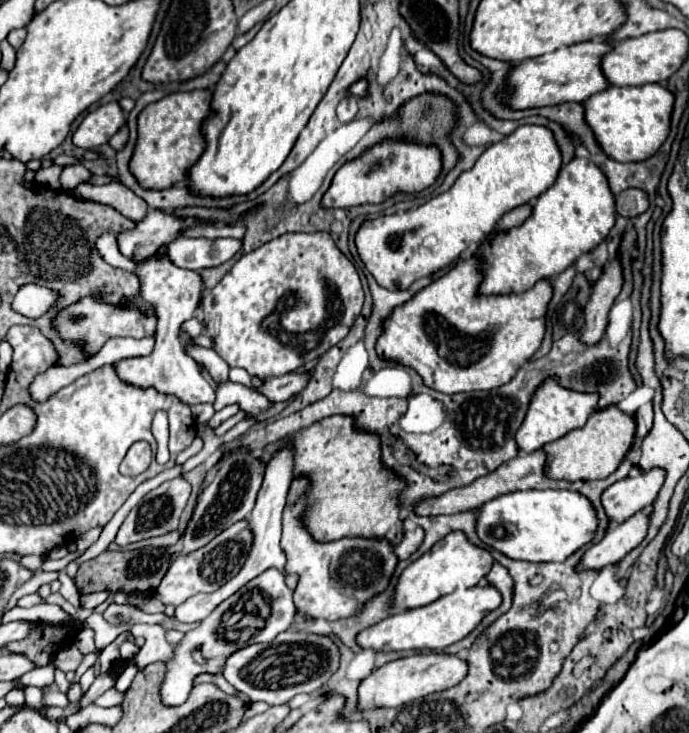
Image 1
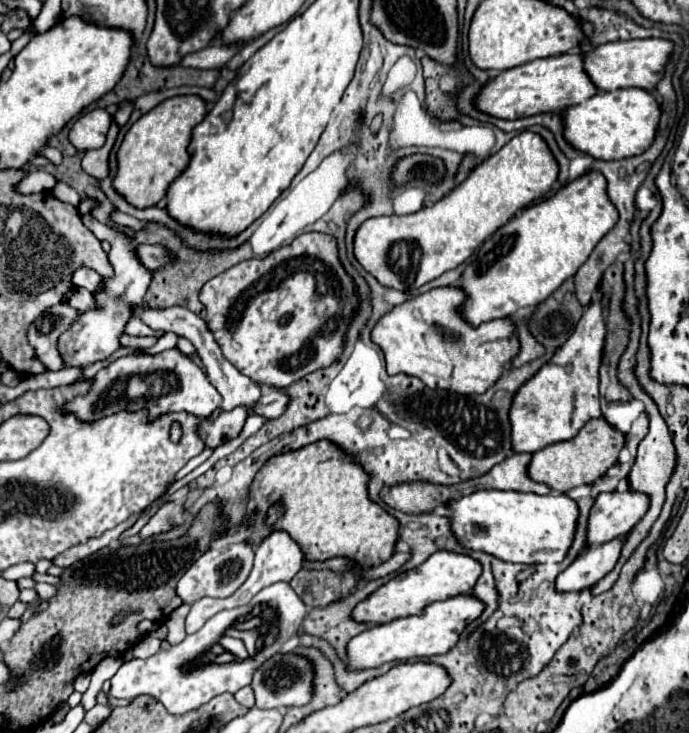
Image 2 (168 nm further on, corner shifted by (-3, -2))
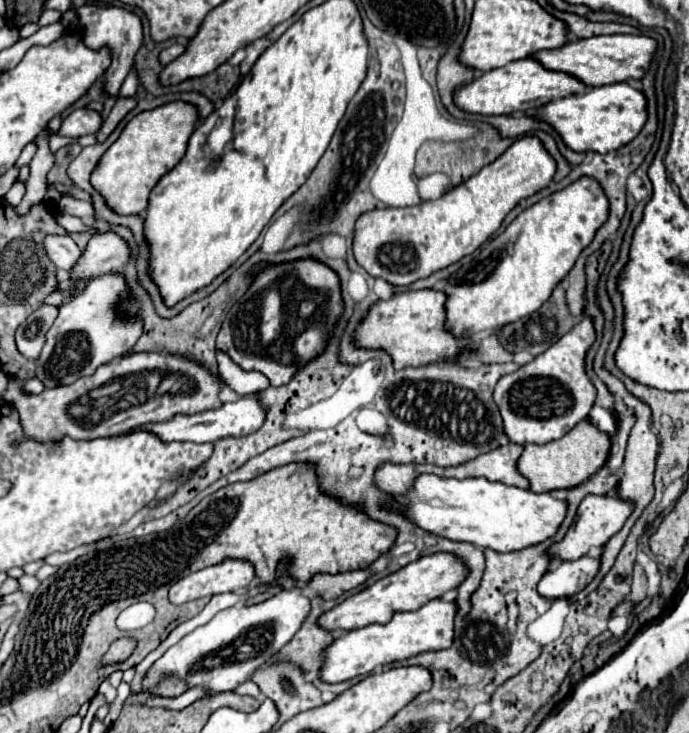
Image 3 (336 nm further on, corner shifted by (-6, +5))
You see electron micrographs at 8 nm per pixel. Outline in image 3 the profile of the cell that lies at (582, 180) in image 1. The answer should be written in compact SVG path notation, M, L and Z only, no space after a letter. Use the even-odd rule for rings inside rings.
M580 177L578 181L574 181L572 185L564 187L562 191L556 191L554 195L544 197L544 199L540 199L538 203L534 203L532 207L524 209L524 211L504 229L502 235L498 235L498 237L494 237L492 241L488 241L488 245L484 245L484 247L478 251L478 255L476 255L470 263L464 263L464 265L448 279L448 283L446 283L446 287L444 287L444 293L448 295L448 301L446 301L446 325L448 325L448 329L450 329L456 337L470 337L470 335L474 335L474 333L478 333L478 331L494 329L494 327L498 327L498 325L506 325L506 323L518 321L520 317L526 317L526 315L532 315L534 311L538 311L538 309L542 307L542 303L550 297L552 289L554 289L554 287L568 275L568 271L574 267L578 255L592 243L596 231L606 223L606 213L610 213L610 203L606 201L606 193L602 193L602 187L598 185L598 181L594 181L594 177Z

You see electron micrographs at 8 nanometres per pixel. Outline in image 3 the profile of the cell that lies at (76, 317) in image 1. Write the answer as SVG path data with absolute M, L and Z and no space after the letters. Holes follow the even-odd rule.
M42 305L18 327L16 345L24 357L34 361L38 359L38 353L42 351L42 345L46 343L46 333L50 325L54 323L54 317L58 317L58 307Z

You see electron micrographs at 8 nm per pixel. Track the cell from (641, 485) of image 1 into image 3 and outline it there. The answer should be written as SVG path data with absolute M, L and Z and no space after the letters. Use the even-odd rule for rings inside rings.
M588 495L580 503L576 521L568 529L566 537L560 543L550 547L550 555L564 559L564 561L572 561L572 559L586 555L592 547L604 547L606 541L622 529L622 525L626 523L626 519L630 517L632 511L634 511L634 501L624 501L618 495Z

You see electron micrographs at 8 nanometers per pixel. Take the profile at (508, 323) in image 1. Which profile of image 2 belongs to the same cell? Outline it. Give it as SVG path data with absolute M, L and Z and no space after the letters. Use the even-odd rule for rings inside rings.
M433 288L411 300L389 310L371 330L371 340L383 350L387 362L387 374L407 374L423 380L429 388L441 388L459 394L483 394L509 366L511 358L517 354L519 344L515 338L515 328L509 320L491 320L479 328L471 328L459 316L459 306L465 300L465 292L459 288Z

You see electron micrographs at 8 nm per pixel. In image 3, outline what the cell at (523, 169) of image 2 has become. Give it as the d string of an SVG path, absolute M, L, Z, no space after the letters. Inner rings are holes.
M534 135L520 137L496 161L492 161L490 165L484 165L474 177L466 179L462 185L450 189L448 193L444 193L434 201L424 201L414 207L402 207L402 209L388 207L388 209L374 209L370 213L364 213L356 221L354 257L372 277L380 277L392 285L404 287L418 279L430 277L432 273L474 253L502 225L504 217L518 205L518 201L548 187L554 173L556 173L556 161L544 149L542 141Z

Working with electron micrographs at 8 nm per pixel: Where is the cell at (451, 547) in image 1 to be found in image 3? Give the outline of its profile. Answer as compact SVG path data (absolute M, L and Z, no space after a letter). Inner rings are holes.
M454 553L424 555L418 561L402 567L400 571L390 573L384 579L372 583L370 587L358 591L356 595L344 599L340 605L336 605L328 613L324 613L318 619L318 623L320 623L320 627L324 627L328 631L342 631L342 629L352 631L352 629L360 629L360 627L366 627L372 623L388 623L394 613L414 611L414 609L422 607L424 603L442 597L450 589L456 589L466 577L468 577L468 565L464 563L462 557L458 557Z

